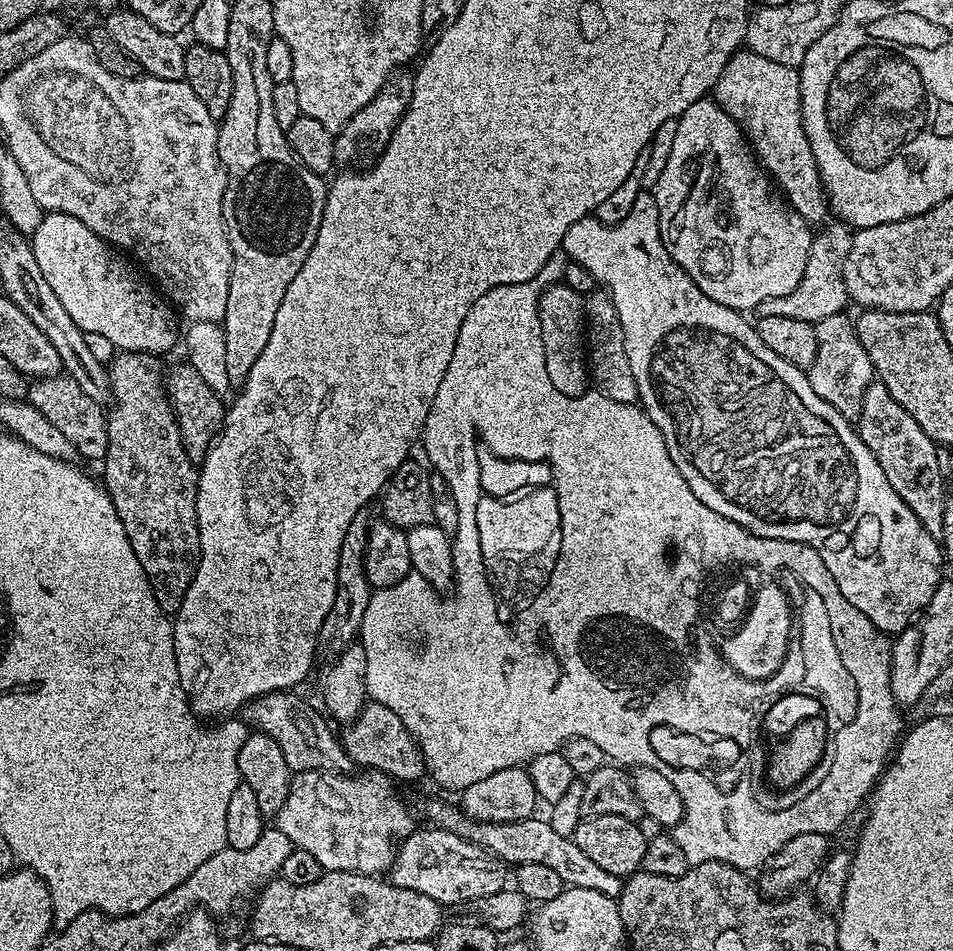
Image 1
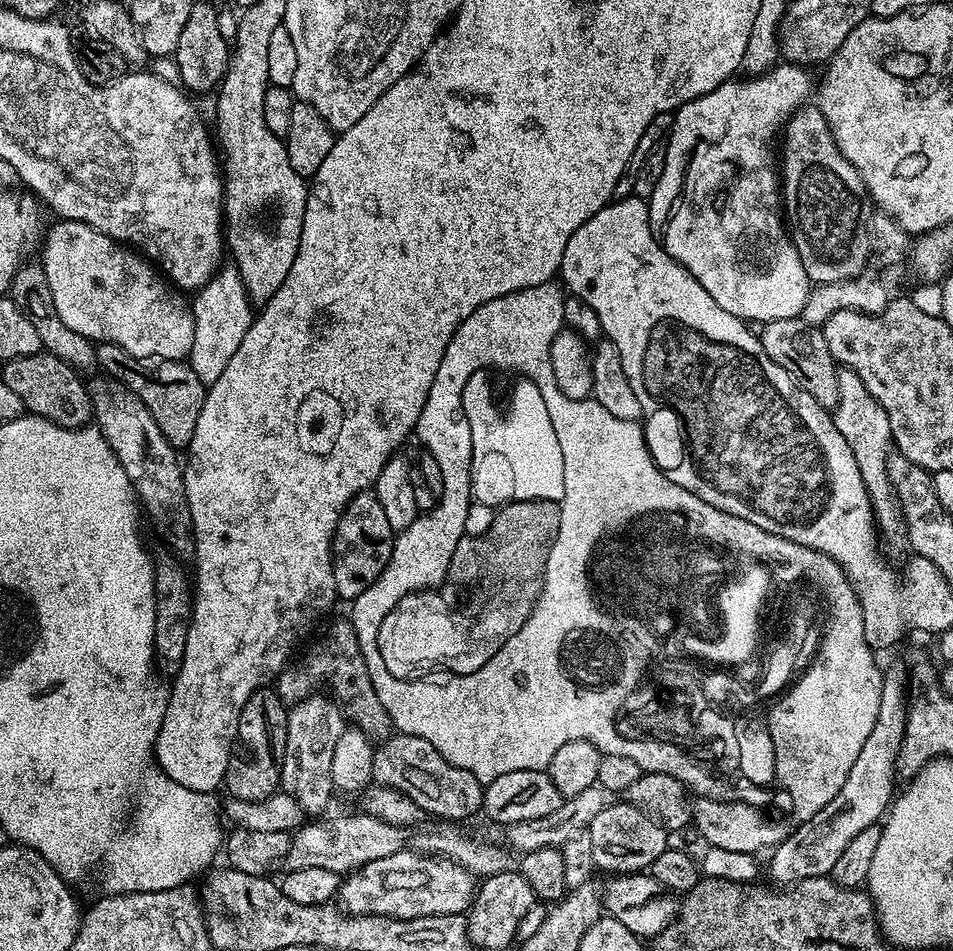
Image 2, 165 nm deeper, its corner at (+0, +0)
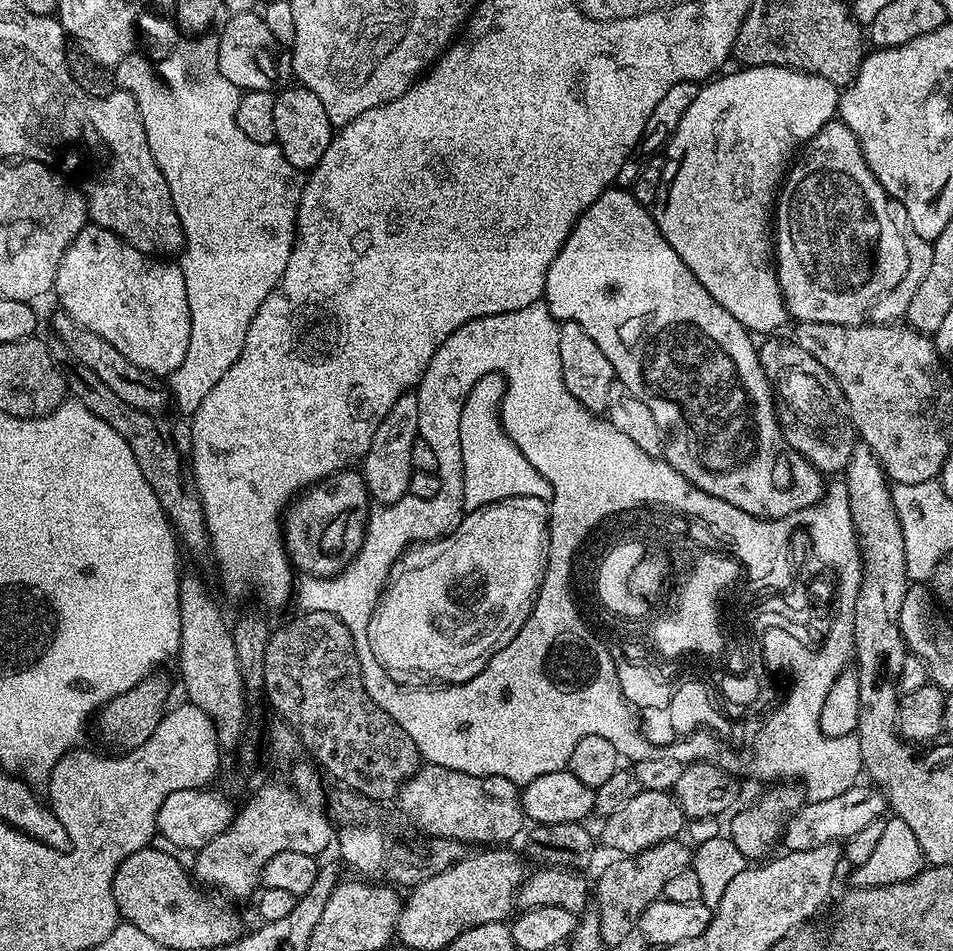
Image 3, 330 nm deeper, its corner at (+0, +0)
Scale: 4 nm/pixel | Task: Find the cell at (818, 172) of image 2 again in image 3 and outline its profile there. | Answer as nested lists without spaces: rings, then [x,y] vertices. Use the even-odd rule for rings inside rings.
[[[834,118],[826,126],[822,126],[822,130],[818,130],[818,134],[814,134],[814,138],[808,141],[803,152],[799,159],[791,165],[790,171],[779,189],[778,207],[774,212],[774,267],[780,289],[784,295],[784,305],[788,308],[789,317],[802,324],[826,322],[827,324],[855,326],[865,323],[872,305],[880,299],[880,296],[894,290],[894,286],[898,286],[898,282],[902,282],[902,274],[906,274],[906,266],[908,265],[906,242],[902,238],[898,226],[894,226],[893,209],[888,208],[890,197],[878,182],[878,178],[874,178],[870,166],[866,164],[866,158],[858,146],[858,138],[854,138],[854,134],[840,119]]]

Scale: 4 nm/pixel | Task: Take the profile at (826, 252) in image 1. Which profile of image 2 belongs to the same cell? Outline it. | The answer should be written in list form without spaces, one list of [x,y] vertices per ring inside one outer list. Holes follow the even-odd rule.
[[[876,210],[871,213],[868,221],[870,233],[870,252],[873,257],[880,256],[889,268],[880,268],[877,272],[865,270],[852,280],[843,280],[837,284],[822,284],[813,287],[808,294],[808,301],[802,313],[802,319],[808,324],[822,326],[827,322],[830,314],[838,314],[838,310],[854,310],[856,312],[880,312],[897,295],[900,288],[900,279],[904,272],[900,267],[905,267],[906,257],[910,252],[910,236],[892,217],[885,212]]]

